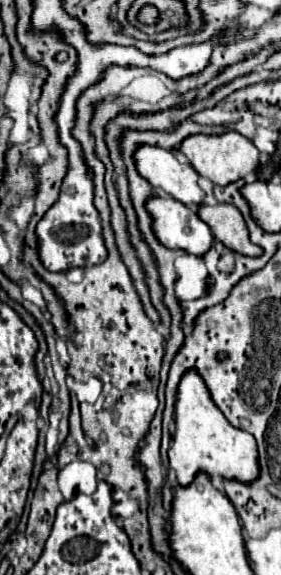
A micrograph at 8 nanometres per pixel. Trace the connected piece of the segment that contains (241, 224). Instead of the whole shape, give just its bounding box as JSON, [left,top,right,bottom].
[197,203,263,257]

